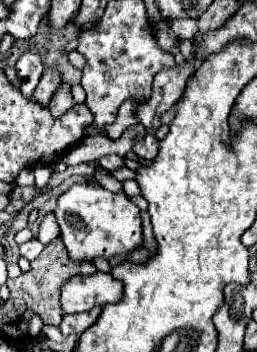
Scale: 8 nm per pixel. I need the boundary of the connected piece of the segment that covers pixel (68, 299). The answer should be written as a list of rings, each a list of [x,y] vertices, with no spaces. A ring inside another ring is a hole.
[[[94,273],[90,277],[72,277],[72,281],[64,283],[62,287],[62,313],[82,313],[94,307],[102,307],[106,303],[118,303],[122,297],[122,281],[116,281],[110,273]]]

